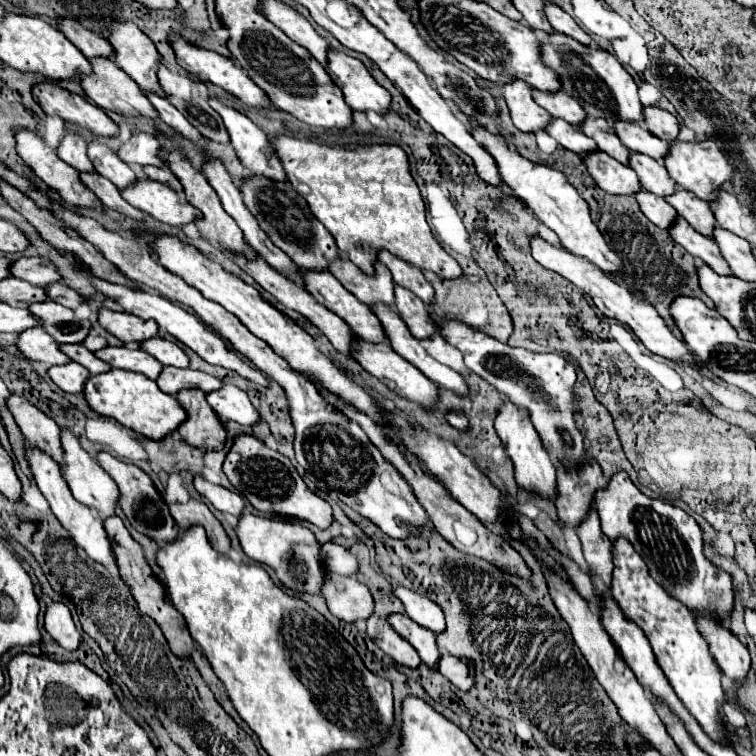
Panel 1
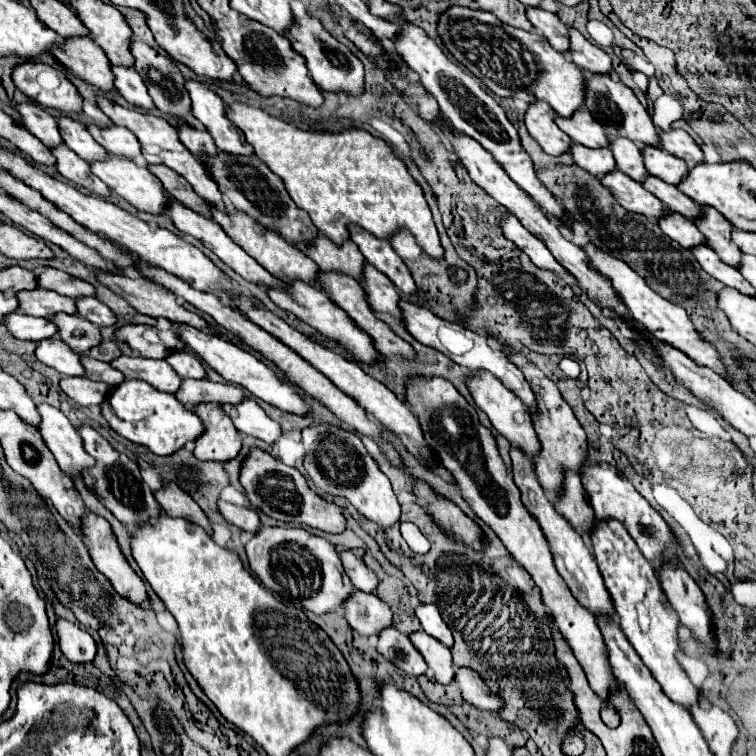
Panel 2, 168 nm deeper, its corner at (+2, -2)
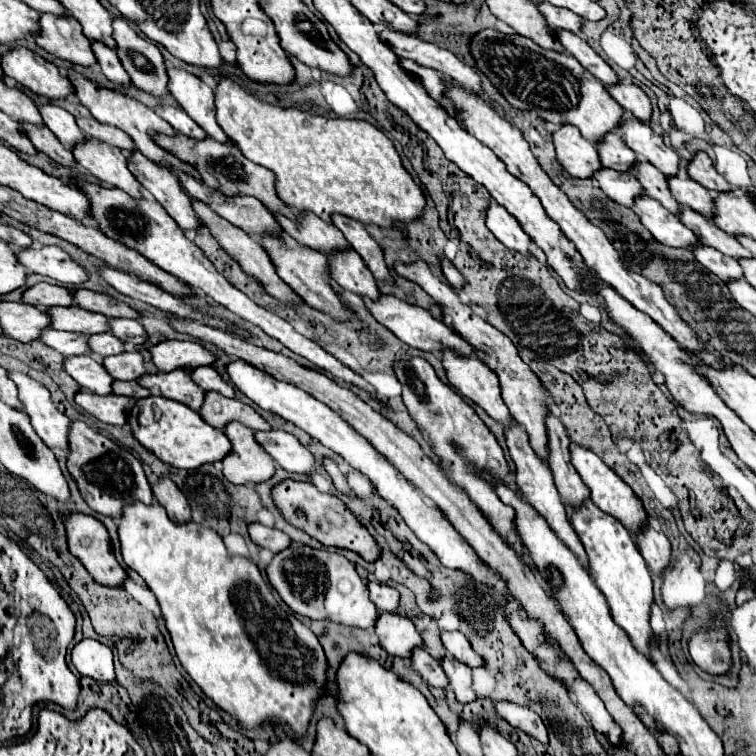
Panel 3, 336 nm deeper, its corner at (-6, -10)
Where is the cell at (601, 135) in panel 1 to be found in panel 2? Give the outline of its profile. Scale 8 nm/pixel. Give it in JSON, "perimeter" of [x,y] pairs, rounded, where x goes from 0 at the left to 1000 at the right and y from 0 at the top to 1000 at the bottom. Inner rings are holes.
{"perimeter":[[[815,183],[807,188],[807,196],[815,212],[815,222],[820,228],[825,228],[828,233],[833,233],[841,241],[854,238],[857,228],[849,214],[849,190],[828,185],[828,183]]]}

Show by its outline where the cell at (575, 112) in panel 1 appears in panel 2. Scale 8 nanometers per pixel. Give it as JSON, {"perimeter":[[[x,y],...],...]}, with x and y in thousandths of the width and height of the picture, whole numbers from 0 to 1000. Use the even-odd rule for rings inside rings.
{"perimeter":[[[775,146],[759,148],[757,156],[738,153],[735,156],[735,164],[762,190],[770,190],[775,196],[802,196],[804,193],[804,183],[796,175],[796,167]]]}

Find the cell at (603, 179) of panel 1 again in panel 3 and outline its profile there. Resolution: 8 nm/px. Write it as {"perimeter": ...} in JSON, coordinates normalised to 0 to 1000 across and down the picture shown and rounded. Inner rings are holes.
{"perimeter":[[[854,257],[839,262],[836,278],[849,291],[849,296],[860,304],[860,310],[868,317],[876,317],[876,323],[886,323],[892,328],[910,328],[923,320],[918,307],[907,302],[894,283],[881,280],[876,270],[857,262]]]}

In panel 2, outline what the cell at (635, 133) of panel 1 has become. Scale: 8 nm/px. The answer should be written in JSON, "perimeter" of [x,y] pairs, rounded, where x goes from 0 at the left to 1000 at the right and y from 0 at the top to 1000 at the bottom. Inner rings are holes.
{"perimeter":[[[862,193],[852,196],[852,217],[860,233],[868,233],[892,246],[897,246],[897,238],[902,238],[902,233],[907,233],[910,228],[907,214],[884,204],[876,196],[862,196]]]}

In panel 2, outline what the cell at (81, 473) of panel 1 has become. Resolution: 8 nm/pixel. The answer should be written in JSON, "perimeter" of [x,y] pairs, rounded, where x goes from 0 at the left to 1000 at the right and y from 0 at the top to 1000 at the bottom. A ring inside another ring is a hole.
{"perimeter":[[[50,534],[48,540],[53,548],[50,569],[56,574],[56,582],[71,601],[79,622],[87,627],[98,622],[106,630],[111,619],[124,616],[124,606],[111,595],[108,579],[93,561],[93,556],[66,534]]]}

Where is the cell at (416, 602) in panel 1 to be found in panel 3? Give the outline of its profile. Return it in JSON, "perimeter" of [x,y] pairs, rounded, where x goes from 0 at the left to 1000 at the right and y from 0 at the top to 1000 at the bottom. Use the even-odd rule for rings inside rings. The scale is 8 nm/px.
{"perimeter":[[[585,836],[582,844],[585,844],[585,852],[587,852],[593,868],[619,878],[622,884],[630,884],[638,878],[638,870],[624,860],[622,849],[616,847],[616,841],[611,836]]]}

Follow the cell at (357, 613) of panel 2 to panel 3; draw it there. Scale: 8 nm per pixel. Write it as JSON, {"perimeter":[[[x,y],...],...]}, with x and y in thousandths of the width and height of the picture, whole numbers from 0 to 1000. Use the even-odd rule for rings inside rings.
{"perimeter":[[[524,810],[500,812],[495,836],[503,847],[503,854],[519,868],[537,870],[542,865],[542,857],[558,852],[558,844],[556,844],[553,833],[548,831],[545,820],[537,815],[529,815]]]}

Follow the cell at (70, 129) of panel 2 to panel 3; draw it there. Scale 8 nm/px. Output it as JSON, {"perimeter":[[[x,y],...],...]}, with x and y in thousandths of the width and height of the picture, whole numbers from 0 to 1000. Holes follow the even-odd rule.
{"perimeter":[[[63,138],[53,143],[56,156],[61,161],[61,167],[74,177],[74,183],[87,193],[87,196],[98,196],[103,190],[116,188],[116,183],[106,175],[101,159],[95,151],[90,151],[85,143]]]}

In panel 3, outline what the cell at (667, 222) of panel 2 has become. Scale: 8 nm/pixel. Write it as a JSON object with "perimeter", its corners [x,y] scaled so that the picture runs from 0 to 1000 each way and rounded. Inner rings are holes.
{"perimeter":[[[918,323],[913,331],[934,357],[944,360],[958,373],[968,370],[968,368],[981,368],[981,354],[968,339],[960,339],[960,336],[950,333],[942,325],[934,325],[934,323]]]}

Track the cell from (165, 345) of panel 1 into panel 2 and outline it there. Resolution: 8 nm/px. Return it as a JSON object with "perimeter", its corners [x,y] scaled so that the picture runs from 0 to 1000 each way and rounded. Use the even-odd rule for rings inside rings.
{"perimeter":[[[233,463],[225,471],[220,471],[220,476],[241,500],[259,500],[259,503],[272,500],[272,489],[259,468],[251,468],[246,463]]]}

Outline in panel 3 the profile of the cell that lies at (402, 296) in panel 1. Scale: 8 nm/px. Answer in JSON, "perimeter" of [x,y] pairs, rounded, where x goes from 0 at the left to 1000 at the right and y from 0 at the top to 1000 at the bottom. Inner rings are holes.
{"perimeter":[[[466,328],[463,333],[447,333],[447,339],[439,339],[437,349],[442,354],[442,370],[455,384],[489,397],[500,397],[505,392],[489,354],[484,354],[481,344]]]}

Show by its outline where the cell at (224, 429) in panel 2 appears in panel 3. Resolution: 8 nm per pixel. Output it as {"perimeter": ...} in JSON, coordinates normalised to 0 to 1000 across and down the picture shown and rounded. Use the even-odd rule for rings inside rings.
{"perimeter":[[[304,558],[299,561],[296,574],[307,585],[307,598],[294,608],[299,635],[307,640],[341,640],[362,627],[362,608],[347,590],[341,590],[331,566]]]}

